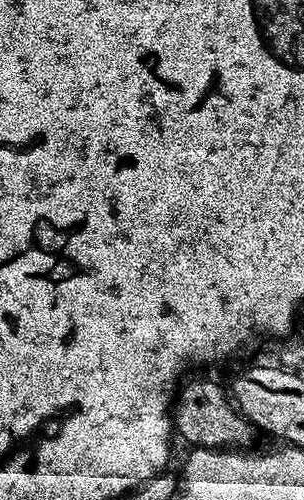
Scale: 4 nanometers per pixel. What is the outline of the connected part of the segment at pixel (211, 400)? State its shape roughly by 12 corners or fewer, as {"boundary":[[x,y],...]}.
{"boundary":[[190,376],[171,406],[189,447],[252,446],[255,430],[215,382]]}

